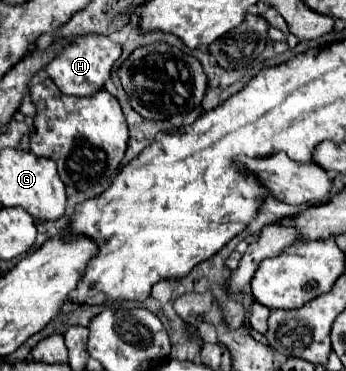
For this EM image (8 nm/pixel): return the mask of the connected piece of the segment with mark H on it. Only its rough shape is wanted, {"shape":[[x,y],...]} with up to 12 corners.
{"shape":[[86,34],[46,66],[60,92],[92,96],[122,46]]}

